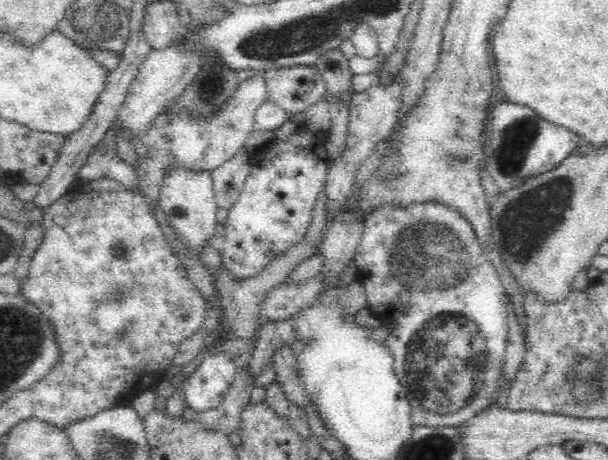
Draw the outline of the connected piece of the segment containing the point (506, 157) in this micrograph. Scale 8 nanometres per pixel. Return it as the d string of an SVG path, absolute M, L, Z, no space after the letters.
M503 102L490 113L486 169L489 177L498 186L498 193L512 187L528 176L552 169L559 161L568 157L578 145L579 137L568 128L552 123L538 115L530 106Z

